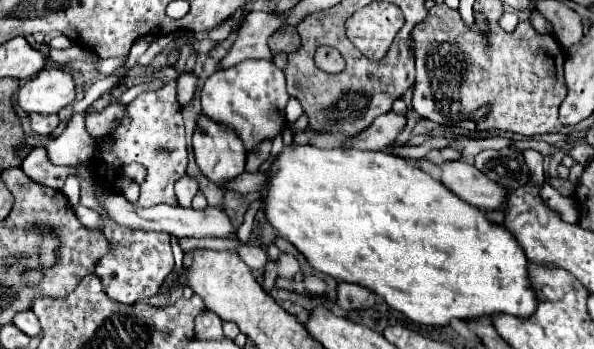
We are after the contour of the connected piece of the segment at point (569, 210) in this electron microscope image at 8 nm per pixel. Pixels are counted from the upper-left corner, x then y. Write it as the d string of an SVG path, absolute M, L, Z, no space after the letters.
M544 182L540 186L540 198L542 202L554 210L564 222L570 222L570 224L578 224L578 208L576 208L576 202L574 198L568 198L568 196L562 196L558 190L554 190L548 182Z

